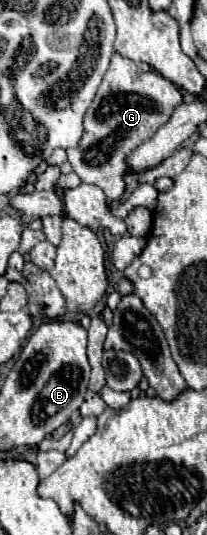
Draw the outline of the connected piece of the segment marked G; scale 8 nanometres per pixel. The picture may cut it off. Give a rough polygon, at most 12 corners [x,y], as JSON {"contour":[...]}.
{"contour":[[115,51],[67,159],[115,203],[181,91]]}

